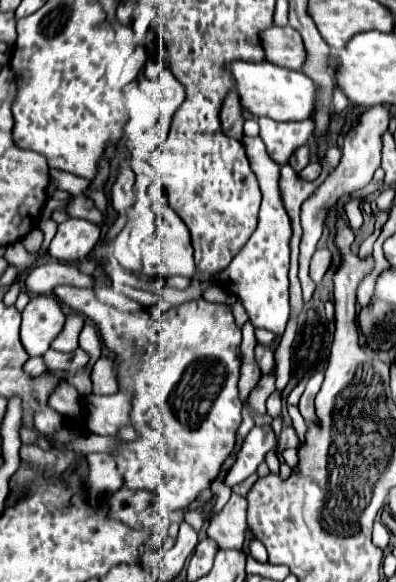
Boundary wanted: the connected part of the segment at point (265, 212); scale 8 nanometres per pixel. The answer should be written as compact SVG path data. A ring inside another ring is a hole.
M242 137L242 143L248 151L248 161L262 193L260 215L258 215L258 227L256 233L246 241L246 245L240 249L240 253L234 257L230 267L220 275L220 285L226 291L232 291L242 305L246 307L246 313L254 327L268 329L272 333L284 333L288 315L290 315L290 293L288 293L288 265L290 265L290 218L284 211L279 190L279 177L281 166L266 153L266 145L260 137ZM262 237L262 241L258 239ZM256 243L262 245L256 245Z

